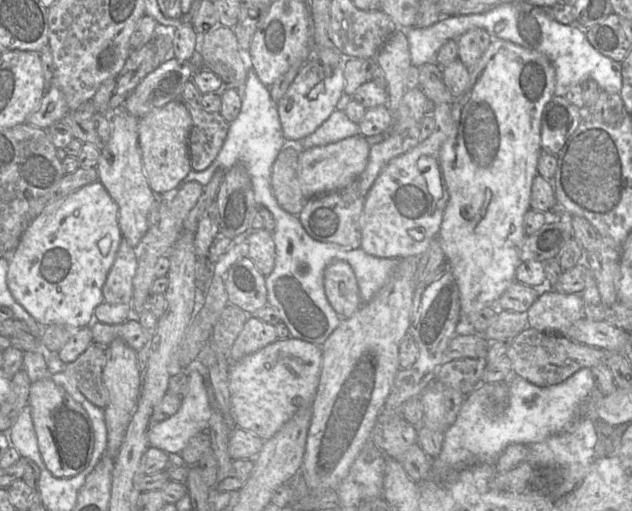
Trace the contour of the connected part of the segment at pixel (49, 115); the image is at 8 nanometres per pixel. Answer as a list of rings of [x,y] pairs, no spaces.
[[[55,85],[44,94],[37,110],[31,113],[26,122],[30,125],[48,128],[54,122],[62,120],[70,112],[63,93]]]

